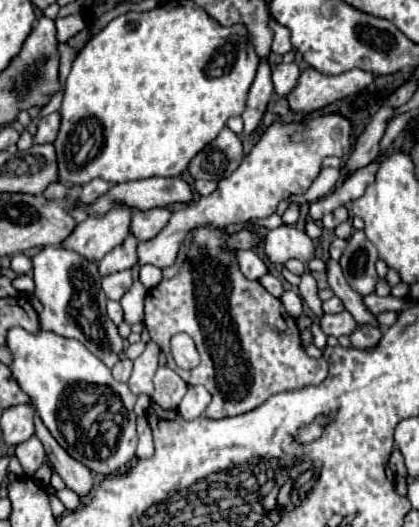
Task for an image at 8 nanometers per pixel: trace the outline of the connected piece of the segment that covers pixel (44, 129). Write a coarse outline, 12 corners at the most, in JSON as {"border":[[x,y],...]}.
{"border":[[58,112],[40,118],[34,142],[54,142],[60,128]]}

